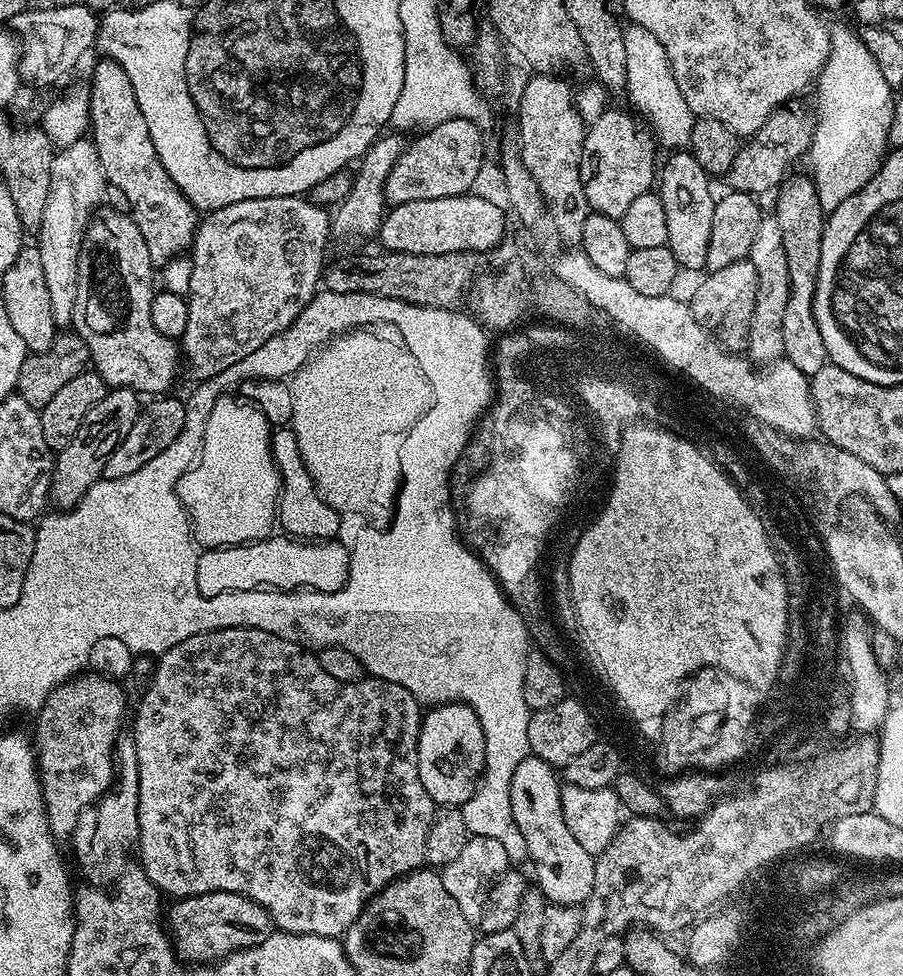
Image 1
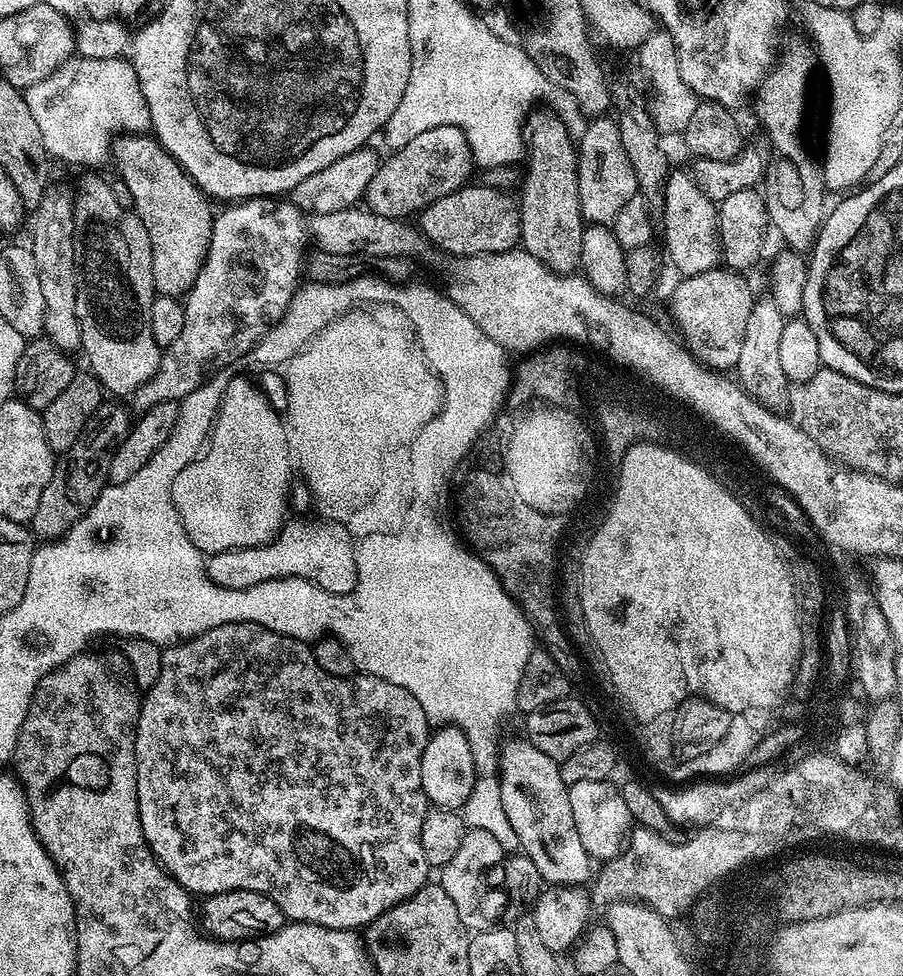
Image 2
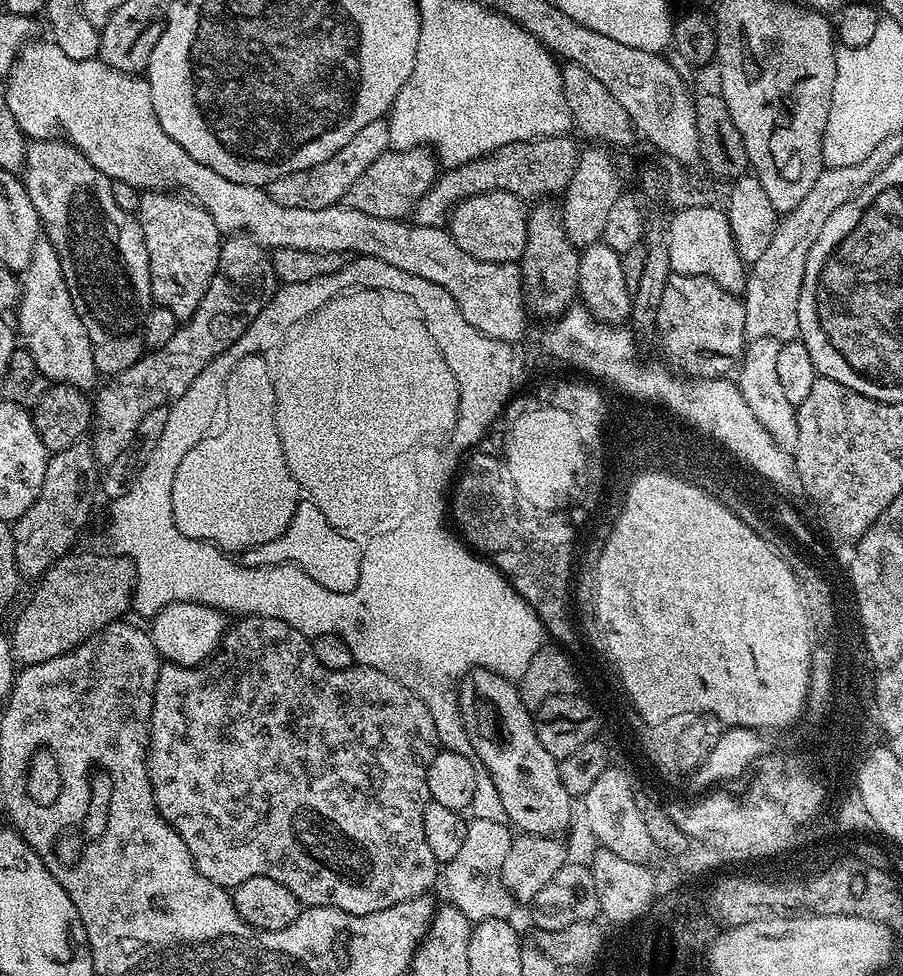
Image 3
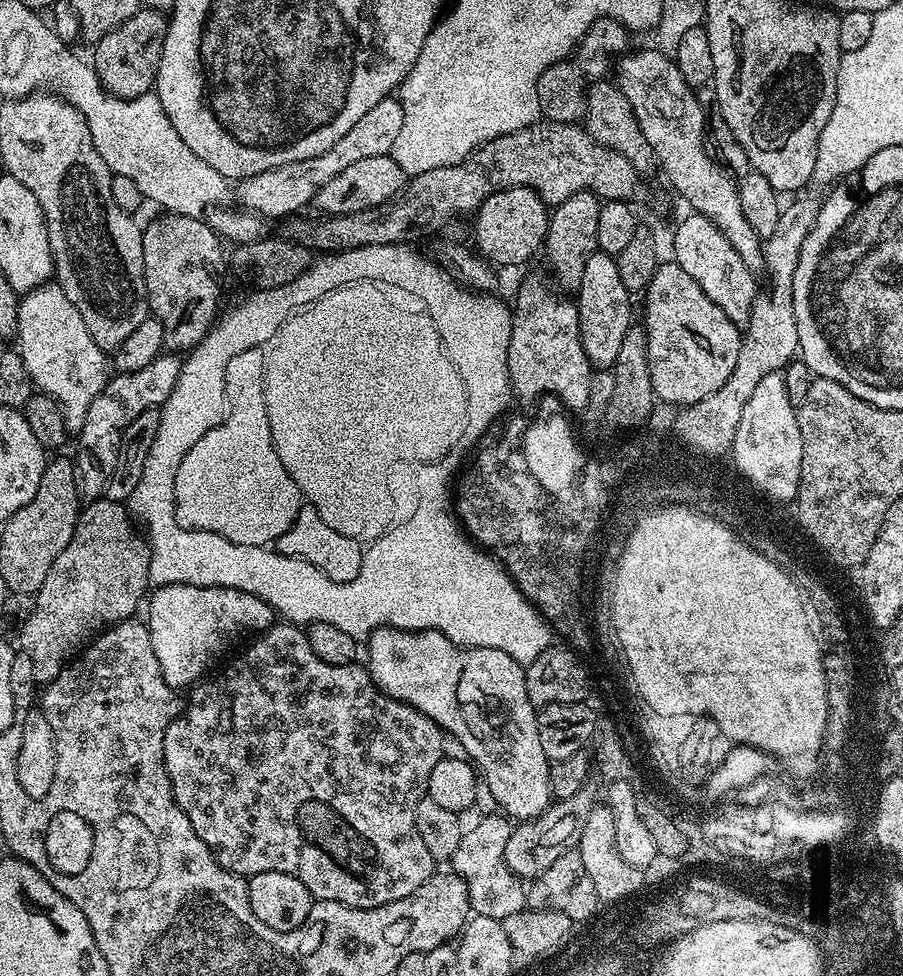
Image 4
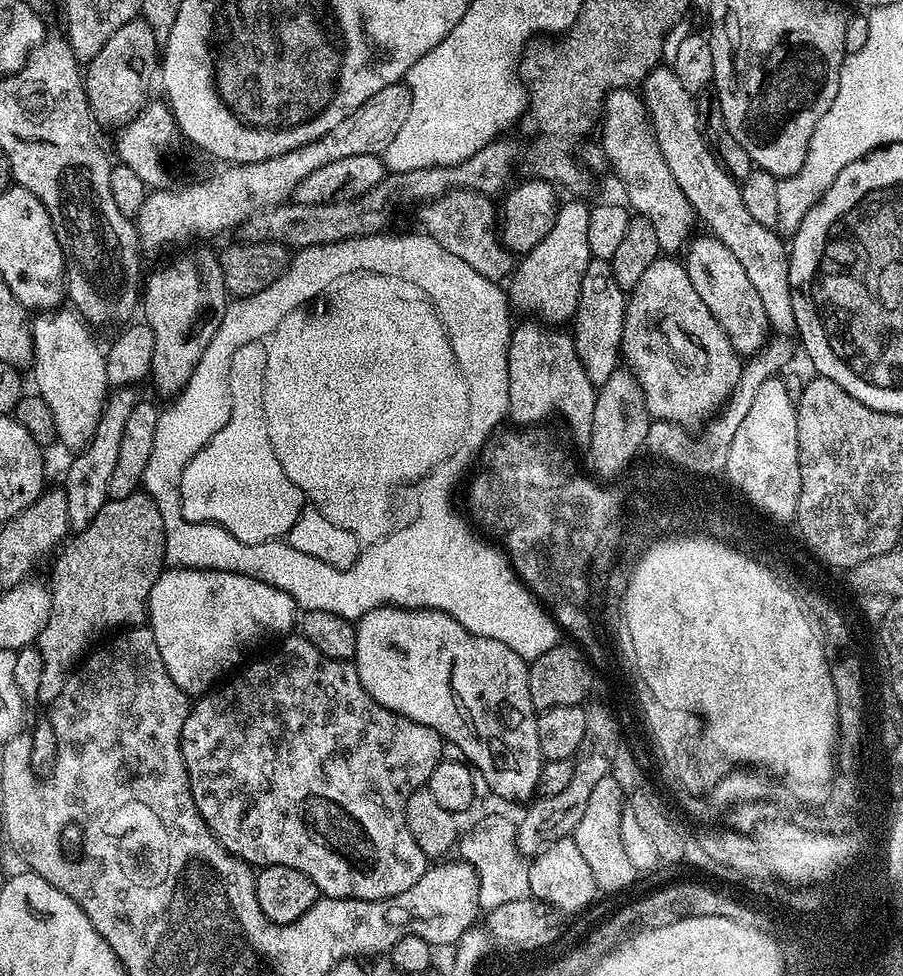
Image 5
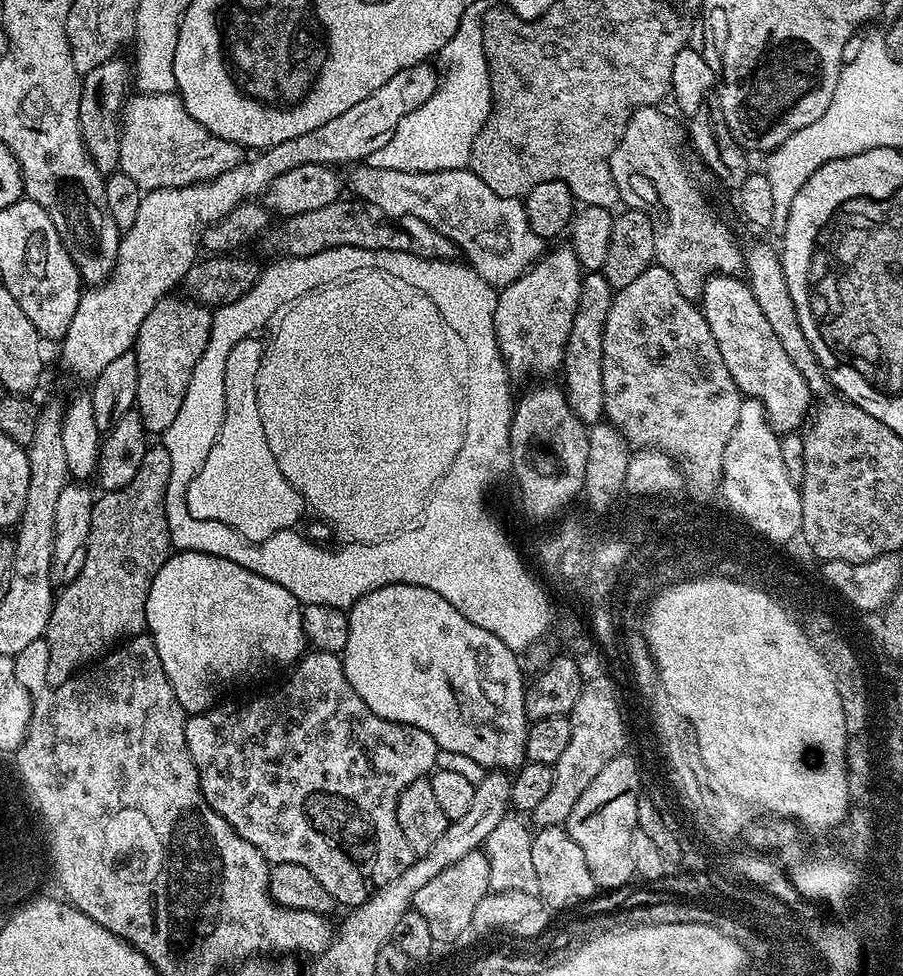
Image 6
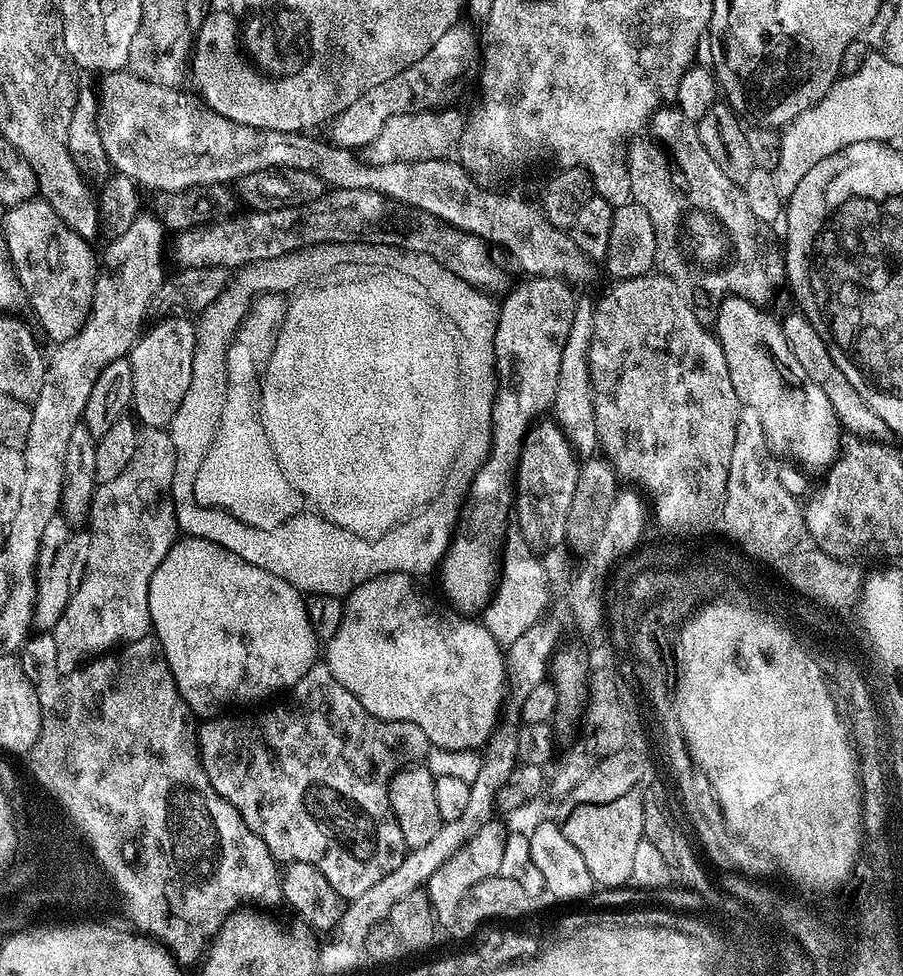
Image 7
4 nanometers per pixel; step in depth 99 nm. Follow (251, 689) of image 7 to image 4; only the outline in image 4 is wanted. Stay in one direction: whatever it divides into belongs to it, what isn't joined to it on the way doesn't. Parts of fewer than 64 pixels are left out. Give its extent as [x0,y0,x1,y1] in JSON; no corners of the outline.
[146,584,274,690]

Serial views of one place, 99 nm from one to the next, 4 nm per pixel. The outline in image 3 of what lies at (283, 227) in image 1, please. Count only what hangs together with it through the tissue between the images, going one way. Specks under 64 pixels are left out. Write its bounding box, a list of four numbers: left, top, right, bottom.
[90,234,278,466]

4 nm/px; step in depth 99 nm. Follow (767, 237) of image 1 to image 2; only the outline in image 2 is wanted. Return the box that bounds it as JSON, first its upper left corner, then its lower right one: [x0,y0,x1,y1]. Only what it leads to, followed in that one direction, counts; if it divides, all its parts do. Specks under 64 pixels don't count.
[734,299,790,410]

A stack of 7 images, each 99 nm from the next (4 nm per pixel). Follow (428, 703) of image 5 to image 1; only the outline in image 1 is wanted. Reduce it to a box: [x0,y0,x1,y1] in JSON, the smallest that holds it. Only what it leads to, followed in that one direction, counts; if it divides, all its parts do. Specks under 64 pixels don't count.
[510,754,596,907]

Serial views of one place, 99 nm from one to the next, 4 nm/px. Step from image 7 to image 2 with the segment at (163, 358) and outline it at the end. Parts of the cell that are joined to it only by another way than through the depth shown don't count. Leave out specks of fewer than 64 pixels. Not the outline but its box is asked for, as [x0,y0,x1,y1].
[114,134,214,297]

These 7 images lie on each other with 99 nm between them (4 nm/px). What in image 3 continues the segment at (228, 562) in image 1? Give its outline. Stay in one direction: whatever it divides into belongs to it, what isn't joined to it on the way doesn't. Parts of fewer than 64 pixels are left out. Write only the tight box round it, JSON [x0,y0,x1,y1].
[243,498,364,592]

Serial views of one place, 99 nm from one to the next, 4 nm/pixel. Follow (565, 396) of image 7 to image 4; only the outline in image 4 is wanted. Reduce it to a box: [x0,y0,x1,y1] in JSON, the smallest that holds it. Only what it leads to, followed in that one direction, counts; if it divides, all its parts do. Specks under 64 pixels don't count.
[574,250,634,370]

